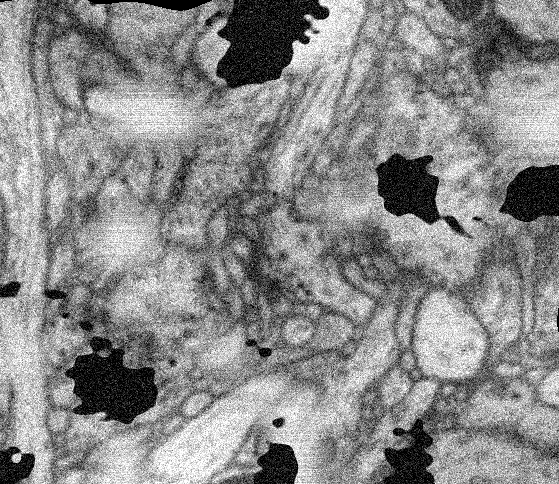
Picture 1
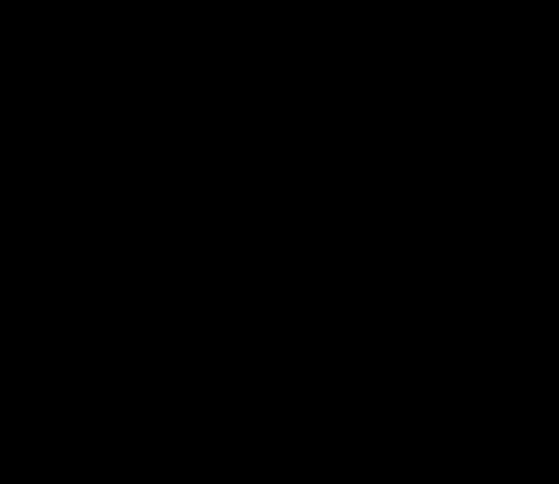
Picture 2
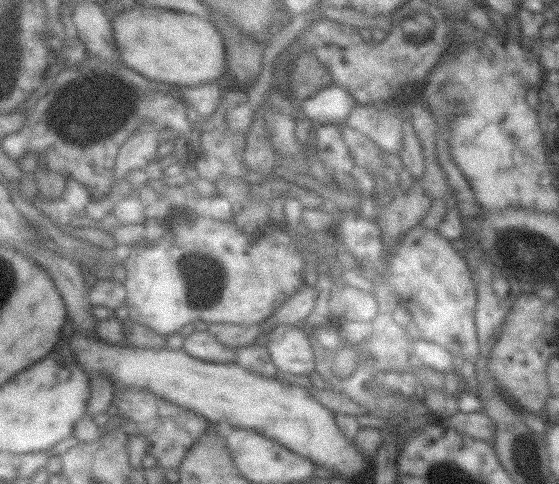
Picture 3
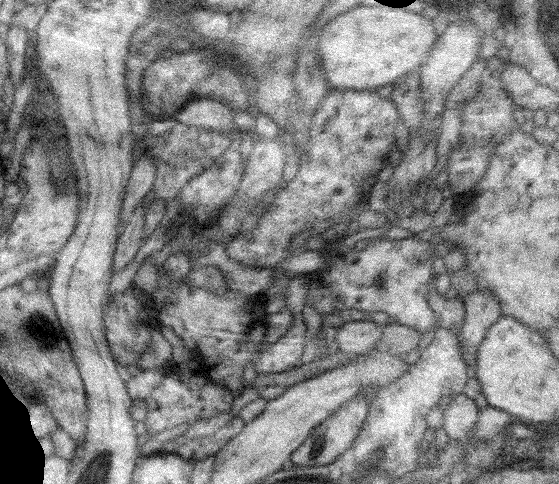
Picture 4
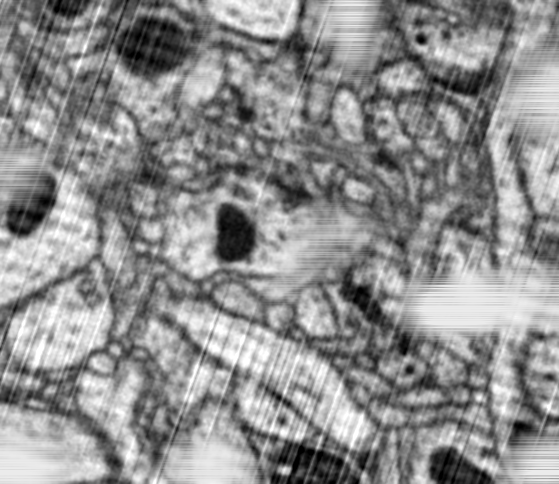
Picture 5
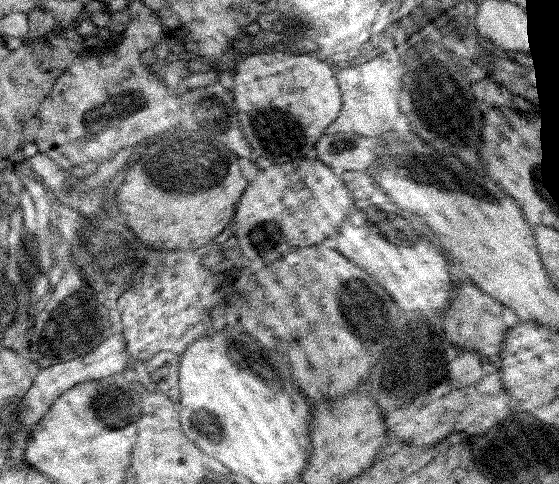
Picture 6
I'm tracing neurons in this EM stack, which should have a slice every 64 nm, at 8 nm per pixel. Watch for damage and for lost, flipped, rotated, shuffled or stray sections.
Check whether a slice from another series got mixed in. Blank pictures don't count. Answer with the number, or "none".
6

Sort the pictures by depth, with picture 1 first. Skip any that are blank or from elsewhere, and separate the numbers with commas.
1, 4, 5, 3

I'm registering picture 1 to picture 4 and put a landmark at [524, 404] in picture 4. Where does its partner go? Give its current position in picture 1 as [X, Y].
[455, 371]

